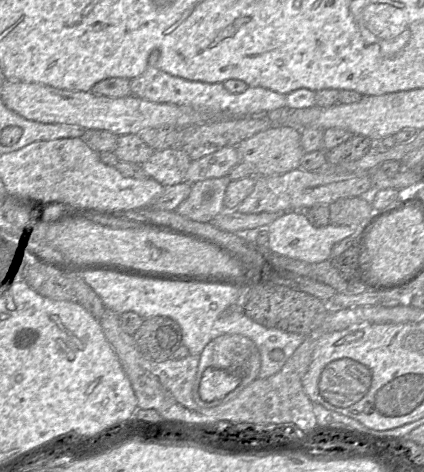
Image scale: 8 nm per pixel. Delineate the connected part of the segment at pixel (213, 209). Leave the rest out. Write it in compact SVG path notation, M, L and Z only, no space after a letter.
M227 175L191 184L189 196L175 211L194 221L211 223L225 210L224 196L230 182L231 179Z

